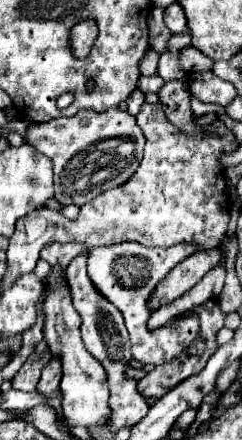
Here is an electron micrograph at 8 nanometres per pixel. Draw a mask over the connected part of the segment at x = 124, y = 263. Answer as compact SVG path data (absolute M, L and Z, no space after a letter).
M118 242L112 246L100 246L90 250L88 256L88 274L94 282L94 286L98 286L98 290L110 300L114 302L114 306L118 306L118 310L122 310L124 320L126 320L126 328L130 334L130 342L132 342L132 358L142 362L142 364L164 364L174 360L178 354L186 352L190 348L192 342L196 342L200 338L200 320L198 314L190 312L186 316L178 316L172 318L166 328L156 328L150 330L148 318L152 314L152 308L148 304L152 292L156 290L158 282L180 262L186 260L188 256L192 256L194 252L198 252L200 246L198 244L176 244L170 248L150 248L144 246L140 242Z

